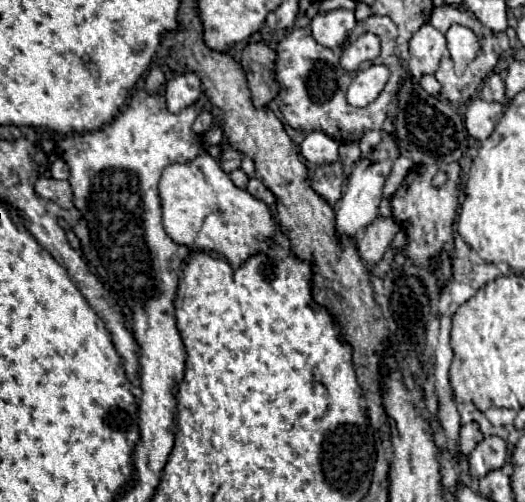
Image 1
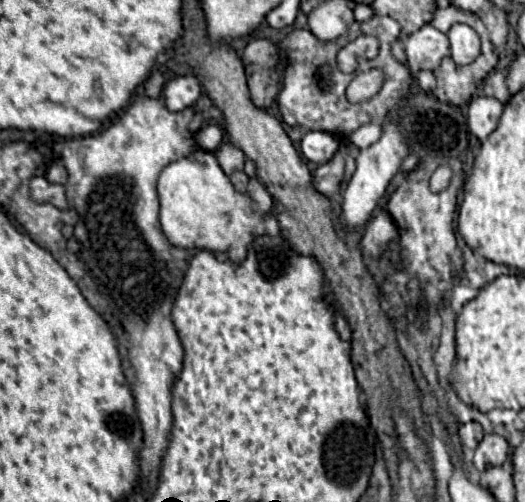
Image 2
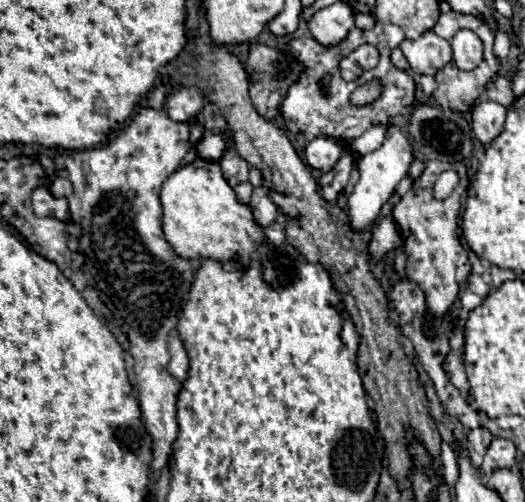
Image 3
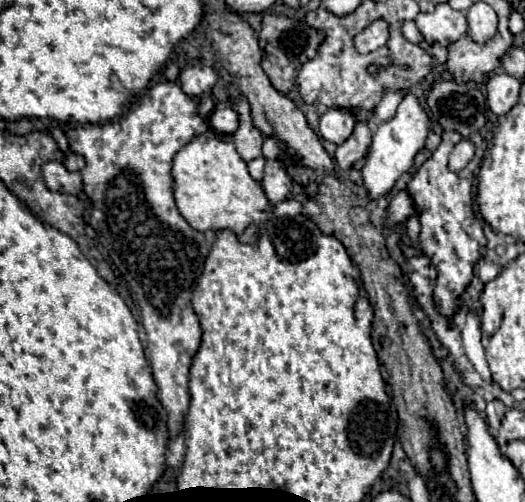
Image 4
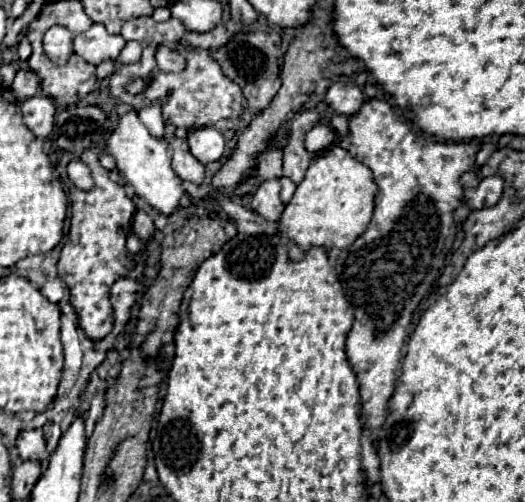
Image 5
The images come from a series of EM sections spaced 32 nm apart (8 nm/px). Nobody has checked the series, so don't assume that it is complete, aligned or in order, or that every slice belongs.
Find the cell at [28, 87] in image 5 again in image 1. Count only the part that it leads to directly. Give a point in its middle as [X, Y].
[493, 90]

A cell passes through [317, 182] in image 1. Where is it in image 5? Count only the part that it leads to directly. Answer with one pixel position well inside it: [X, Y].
[186, 166]

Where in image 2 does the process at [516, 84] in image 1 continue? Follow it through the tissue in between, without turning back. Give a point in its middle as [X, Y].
[519, 79]

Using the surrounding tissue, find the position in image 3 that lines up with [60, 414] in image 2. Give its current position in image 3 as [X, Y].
[68, 426]

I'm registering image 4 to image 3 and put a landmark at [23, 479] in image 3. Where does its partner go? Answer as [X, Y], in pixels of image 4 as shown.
[37, 452]

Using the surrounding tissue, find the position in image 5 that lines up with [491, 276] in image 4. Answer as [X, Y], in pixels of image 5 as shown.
[53, 298]

